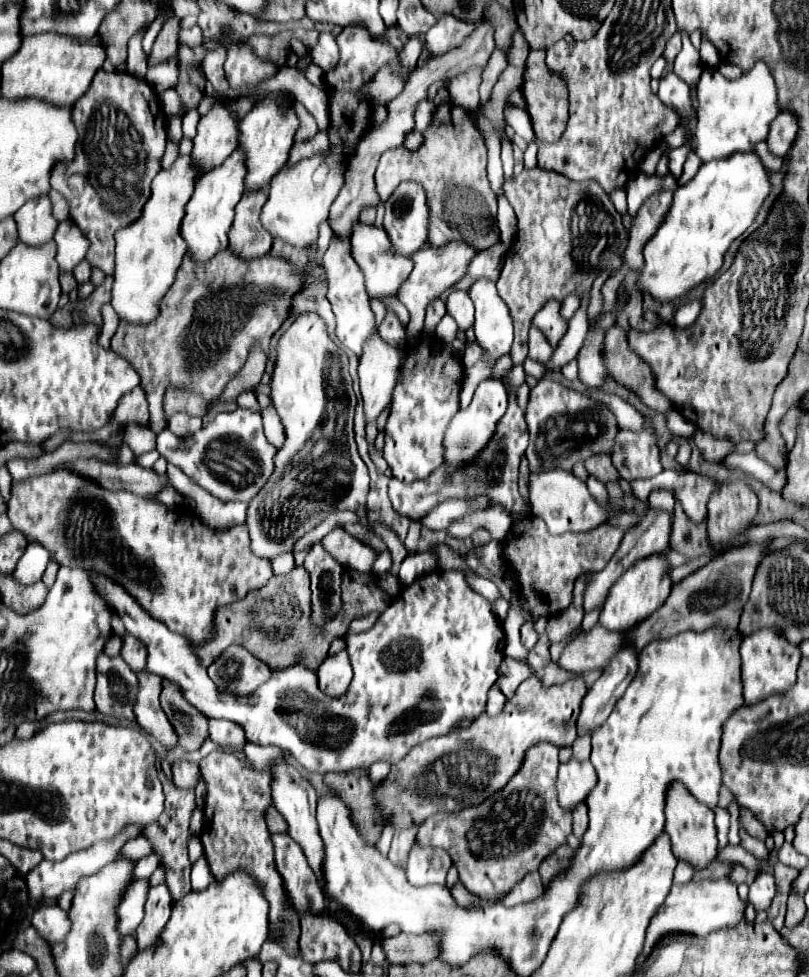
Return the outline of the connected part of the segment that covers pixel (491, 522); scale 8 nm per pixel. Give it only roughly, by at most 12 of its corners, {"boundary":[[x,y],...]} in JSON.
{"boundary":[[501,506],[464,516],[448,532],[465,538],[479,528],[501,540],[513,518]]}

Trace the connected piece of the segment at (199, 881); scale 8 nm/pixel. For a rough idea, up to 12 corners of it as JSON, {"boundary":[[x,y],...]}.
{"boundary":[[205,856],[193,862],[191,886],[195,892],[213,882]]}

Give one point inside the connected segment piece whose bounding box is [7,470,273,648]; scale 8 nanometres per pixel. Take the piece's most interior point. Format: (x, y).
(154, 552)

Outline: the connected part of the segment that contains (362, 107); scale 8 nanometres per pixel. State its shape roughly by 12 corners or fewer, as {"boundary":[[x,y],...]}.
{"boundary":[[363,26],[337,36],[325,72],[329,150],[285,166],[261,222],[297,248],[317,240],[357,138],[363,86],[399,50]]}

